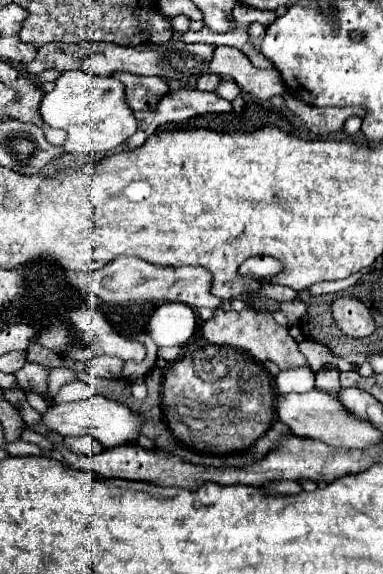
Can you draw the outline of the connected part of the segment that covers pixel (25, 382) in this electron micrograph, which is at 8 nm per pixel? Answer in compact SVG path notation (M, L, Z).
M26 363L18 373L16 379L22 389L30 389L34 393L40 393L42 397L48 397L48 369L44 371L42 365Z

